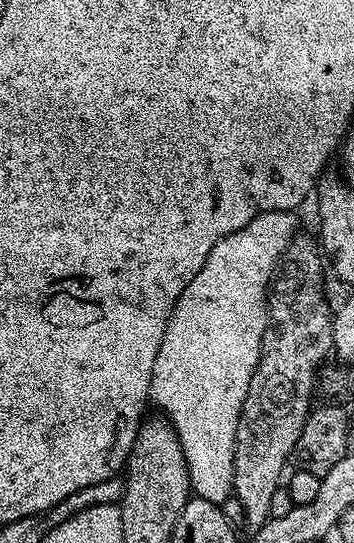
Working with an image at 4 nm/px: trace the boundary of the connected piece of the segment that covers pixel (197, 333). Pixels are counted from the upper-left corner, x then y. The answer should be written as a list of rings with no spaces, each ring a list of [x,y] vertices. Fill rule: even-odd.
[[[265,211],[247,221],[243,229],[235,229],[235,233],[223,237],[223,241],[207,253],[203,269],[191,277],[191,285],[187,285],[179,301],[175,301],[175,309],[167,321],[163,341],[155,357],[149,403],[157,406],[161,410],[158,412],[173,424],[173,432],[179,437],[179,445],[187,461],[192,494],[203,501],[220,505],[233,495],[237,426],[251,377],[261,356],[261,342],[269,320],[269,280],[273,278],[281,254],[289,248],[293,236],[298,234],[295,216],[293,211]]]

